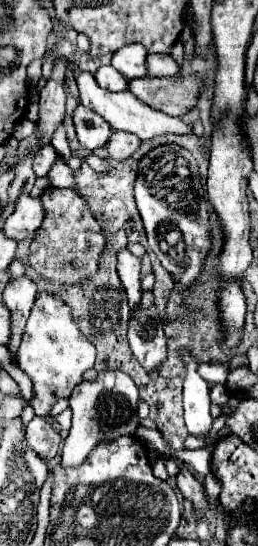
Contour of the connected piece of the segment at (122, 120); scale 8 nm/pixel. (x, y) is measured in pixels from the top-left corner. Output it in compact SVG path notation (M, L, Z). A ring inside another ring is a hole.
M64 58L66 60L66 70L72 72L78 88L80 88L80 100L86 108L98 112L114 130L126 130L126 132L132 132L136 134L138 138L152 138L152 136L158 136L158 134L168 134L168 132L190 132L190 128L180 120L180 118L172 118L168 114L162 114L158 110L152 110L150 106L146 106L144 102L140 102L138 98L134 98L130 92L108 92L108 90L102 90L94 76L90 72L84 72L78 68L78 64L70 58Z

